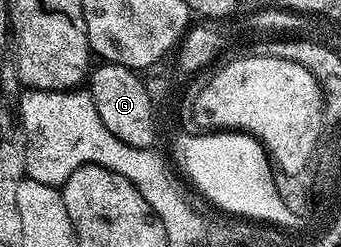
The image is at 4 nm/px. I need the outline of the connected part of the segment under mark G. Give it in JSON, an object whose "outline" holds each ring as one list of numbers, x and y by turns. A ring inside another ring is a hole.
{"outline":[[101,62,98,65,88,77,87,91,95,102,95,110,99,110,99,118,103,118,103,126,107,126,107,130,111,130,111,134,115,134,115,138,127,146,153,148,159,135,158,129,152,125,152,106,145,80,137,77,140,75,134,69,125,68,122,64]]}

